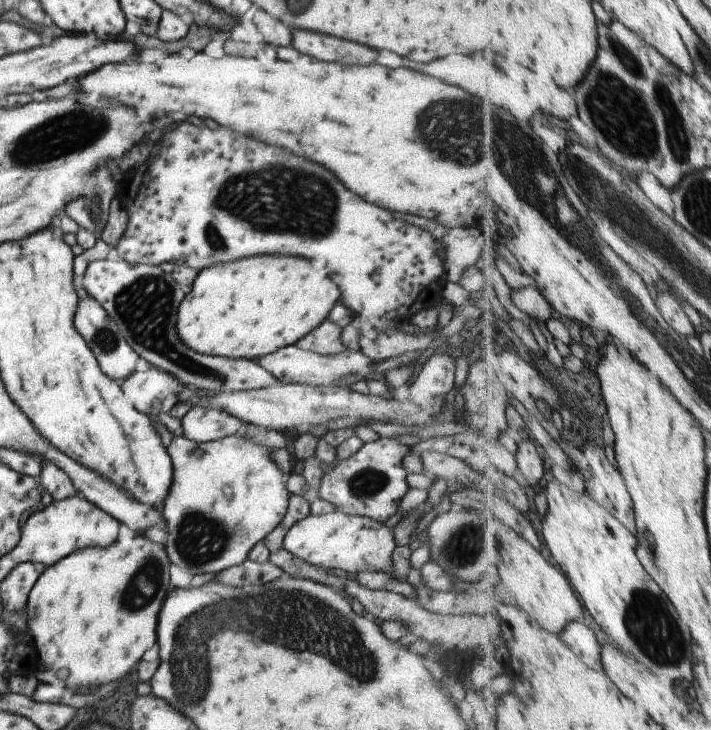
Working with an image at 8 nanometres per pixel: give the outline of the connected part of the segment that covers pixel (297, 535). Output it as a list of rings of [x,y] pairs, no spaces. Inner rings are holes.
[[[342,512],[308,515],[288,529],[283,546],[294,556],[315,568],[346,570],[346,572],[384,572],[396,580],[392,553],[395,541],[392,530],[385,523]]]

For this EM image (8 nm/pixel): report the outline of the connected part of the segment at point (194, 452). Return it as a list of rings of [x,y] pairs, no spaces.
[[[241,432],[205,443],[175,435],[177,437],[168,444],[168,454],[174,462],[174,486],[162,508],[168,530],[168,556],[170,562],[191,575],[218,574],[242,564],[256,543],[282,522],[291,494],[286,488],[287,476],[272,458],[274,447],[250,442]]]

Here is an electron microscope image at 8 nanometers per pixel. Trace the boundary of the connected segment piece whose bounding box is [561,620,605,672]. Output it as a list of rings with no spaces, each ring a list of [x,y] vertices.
[[[576,620],[568,624],[561,637],[572,647],[572,650],[582,658],[590,668],[602,672],[605,670],[603,661],[604,645],[598,640],[598,634],[594,628],[590,628],[587,622]]]

